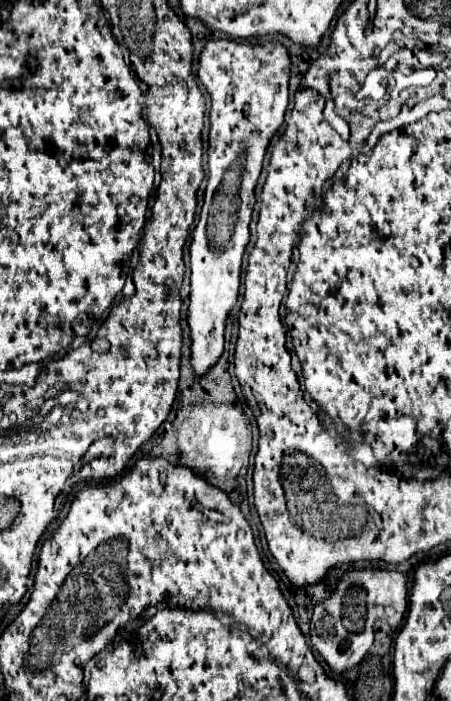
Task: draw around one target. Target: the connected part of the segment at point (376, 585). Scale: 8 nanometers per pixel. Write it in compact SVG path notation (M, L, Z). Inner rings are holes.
M364 569L346 573L336 593L330 595L328 601L314 607L314 615L310 621L310 641L312 647L322 655L322 659L330 665L334 673L344 673L356 667L368 649L374 643L372 625L378 615L386 615L386 607L394 607L398 615L406 613L408 607L408 579L398 571L380 571L380 569Z

